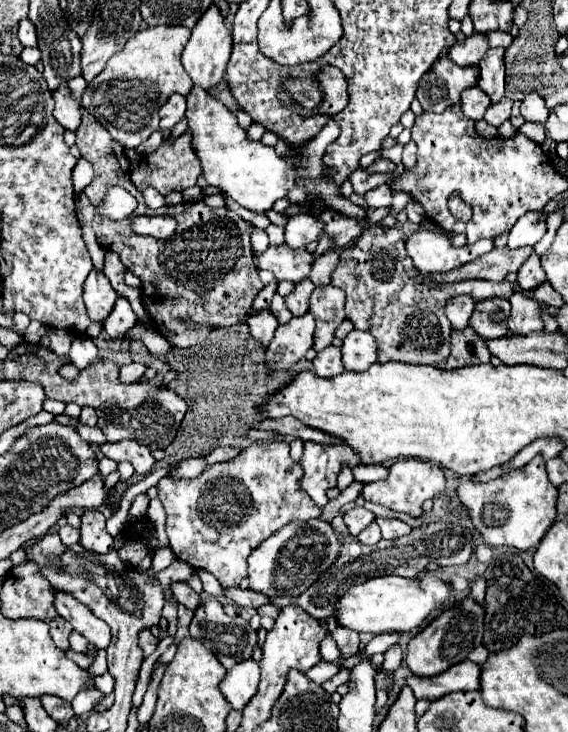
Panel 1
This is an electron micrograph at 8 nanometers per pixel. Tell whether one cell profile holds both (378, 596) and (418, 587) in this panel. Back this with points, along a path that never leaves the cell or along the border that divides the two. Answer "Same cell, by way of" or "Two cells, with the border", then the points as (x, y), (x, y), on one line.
Same cell, by way of (398, 594)

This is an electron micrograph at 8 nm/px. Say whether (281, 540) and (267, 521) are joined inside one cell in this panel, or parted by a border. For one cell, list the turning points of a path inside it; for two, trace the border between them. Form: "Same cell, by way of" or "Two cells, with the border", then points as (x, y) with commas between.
Two cells, with the border (247, 577), (248, 557), (268, 537), (274, 535), (282, 527), (289, 525), (292, 521), (309, 521), (313, 518), (319, 518)

